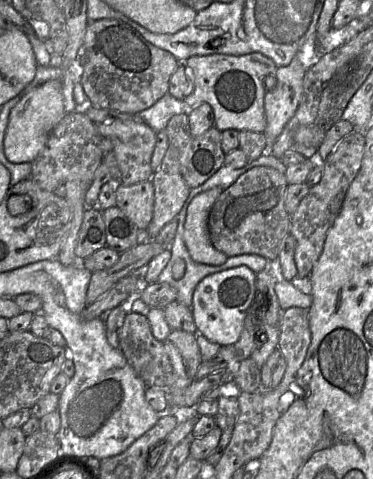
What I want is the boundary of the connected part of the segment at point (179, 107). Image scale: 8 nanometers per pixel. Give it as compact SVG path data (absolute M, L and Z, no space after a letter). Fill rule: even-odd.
M169 92L162 96L151 107L140 111L137 115L157 134L164 130L169 119L175 114L185 112L189 115L189 107L183 100L178 100Z

